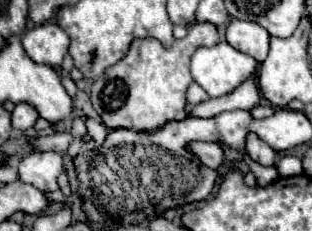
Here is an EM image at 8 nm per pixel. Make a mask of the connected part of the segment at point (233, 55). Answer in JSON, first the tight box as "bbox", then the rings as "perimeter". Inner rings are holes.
{"bbox":[191,41,257,97],"perimeter":[[[227,41],[213,47],[199,47],[191,57],[191,75],[209,97],[231,93],[255,69],[257,61],[251,55],[233,49]]]}

